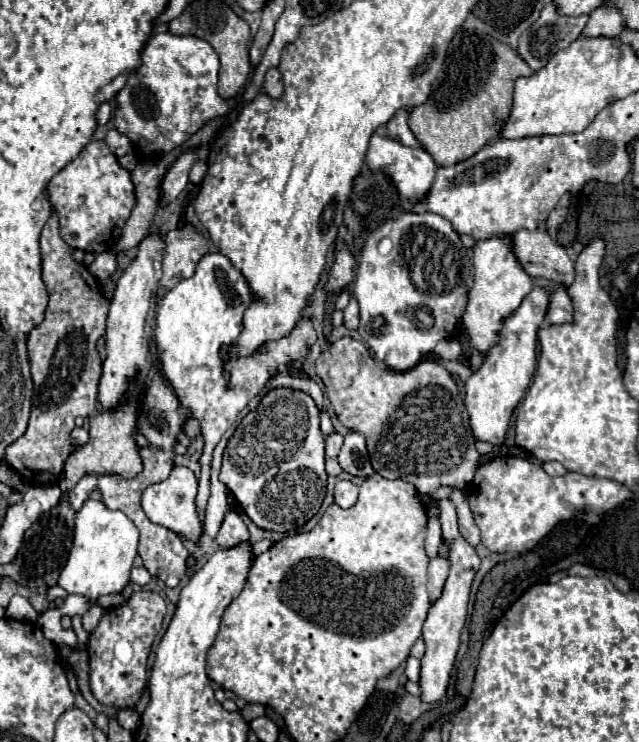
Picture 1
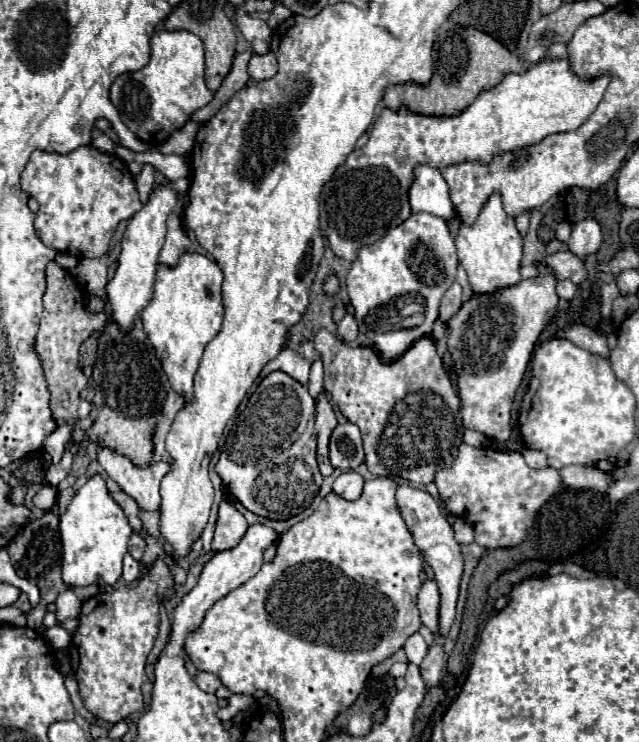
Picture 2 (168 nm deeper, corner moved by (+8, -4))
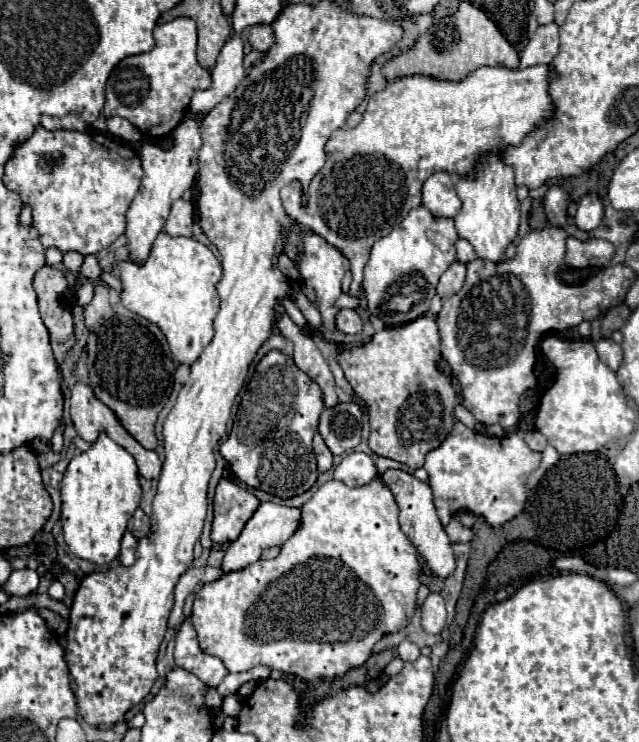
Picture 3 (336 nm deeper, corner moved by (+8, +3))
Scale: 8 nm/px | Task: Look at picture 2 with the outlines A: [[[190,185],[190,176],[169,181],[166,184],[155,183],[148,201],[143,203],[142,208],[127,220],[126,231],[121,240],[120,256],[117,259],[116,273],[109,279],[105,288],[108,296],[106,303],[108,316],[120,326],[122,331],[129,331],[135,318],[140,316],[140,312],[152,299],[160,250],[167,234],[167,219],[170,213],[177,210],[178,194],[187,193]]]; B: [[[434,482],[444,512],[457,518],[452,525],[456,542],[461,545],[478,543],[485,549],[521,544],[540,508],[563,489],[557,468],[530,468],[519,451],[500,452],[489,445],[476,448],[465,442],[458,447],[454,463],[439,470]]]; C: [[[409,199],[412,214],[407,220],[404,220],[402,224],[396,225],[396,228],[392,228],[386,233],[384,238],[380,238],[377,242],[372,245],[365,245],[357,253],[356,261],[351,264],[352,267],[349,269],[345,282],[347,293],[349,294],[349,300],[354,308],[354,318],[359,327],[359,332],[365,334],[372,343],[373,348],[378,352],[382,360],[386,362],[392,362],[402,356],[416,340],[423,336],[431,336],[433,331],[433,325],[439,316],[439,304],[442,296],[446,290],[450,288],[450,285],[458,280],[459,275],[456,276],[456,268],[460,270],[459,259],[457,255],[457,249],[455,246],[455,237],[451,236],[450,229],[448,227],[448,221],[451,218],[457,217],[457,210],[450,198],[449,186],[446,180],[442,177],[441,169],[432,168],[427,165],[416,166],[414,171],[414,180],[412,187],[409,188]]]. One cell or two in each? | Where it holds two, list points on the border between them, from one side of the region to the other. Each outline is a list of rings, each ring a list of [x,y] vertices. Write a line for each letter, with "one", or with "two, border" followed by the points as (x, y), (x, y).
A: one
B: two, border (457, 519), (461, 517), (471, 526), (475, 542)
C: two, border (412, 213), (424, 211), (443, 217), (446, 220)

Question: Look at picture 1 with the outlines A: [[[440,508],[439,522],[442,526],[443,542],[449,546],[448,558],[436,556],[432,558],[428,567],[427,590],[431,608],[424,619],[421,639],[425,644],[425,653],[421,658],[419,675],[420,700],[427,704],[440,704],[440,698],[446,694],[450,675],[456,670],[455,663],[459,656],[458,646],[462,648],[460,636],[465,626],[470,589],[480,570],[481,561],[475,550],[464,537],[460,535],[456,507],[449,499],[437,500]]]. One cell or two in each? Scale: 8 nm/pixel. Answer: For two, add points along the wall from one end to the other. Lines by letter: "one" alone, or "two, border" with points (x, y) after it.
A: two, border (448, 558), (449, 570), (447, 577), (441, 593), (432, 602)

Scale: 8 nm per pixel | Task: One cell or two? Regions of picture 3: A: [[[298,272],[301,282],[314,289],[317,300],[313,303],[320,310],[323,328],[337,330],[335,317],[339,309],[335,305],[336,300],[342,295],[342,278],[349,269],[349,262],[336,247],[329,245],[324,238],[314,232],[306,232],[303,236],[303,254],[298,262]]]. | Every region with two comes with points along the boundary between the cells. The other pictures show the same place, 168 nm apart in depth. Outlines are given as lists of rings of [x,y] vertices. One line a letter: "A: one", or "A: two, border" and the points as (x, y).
A: one

